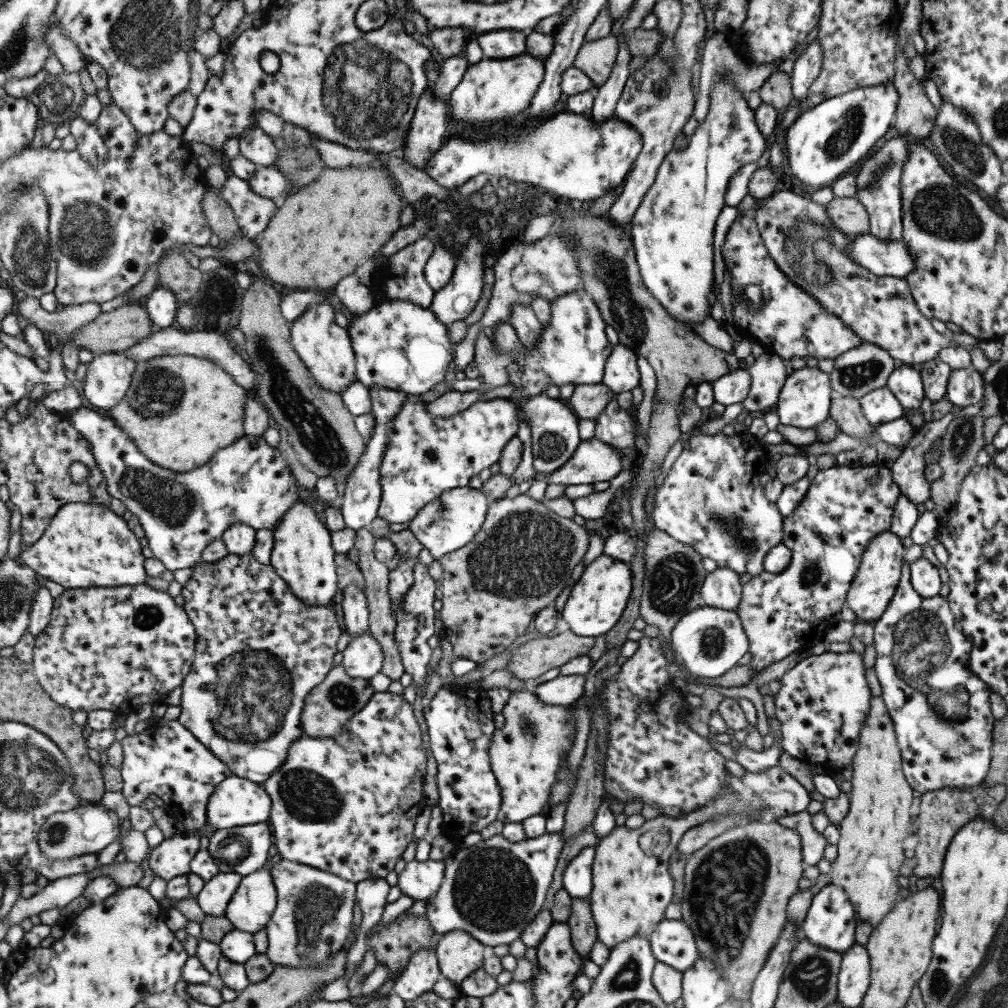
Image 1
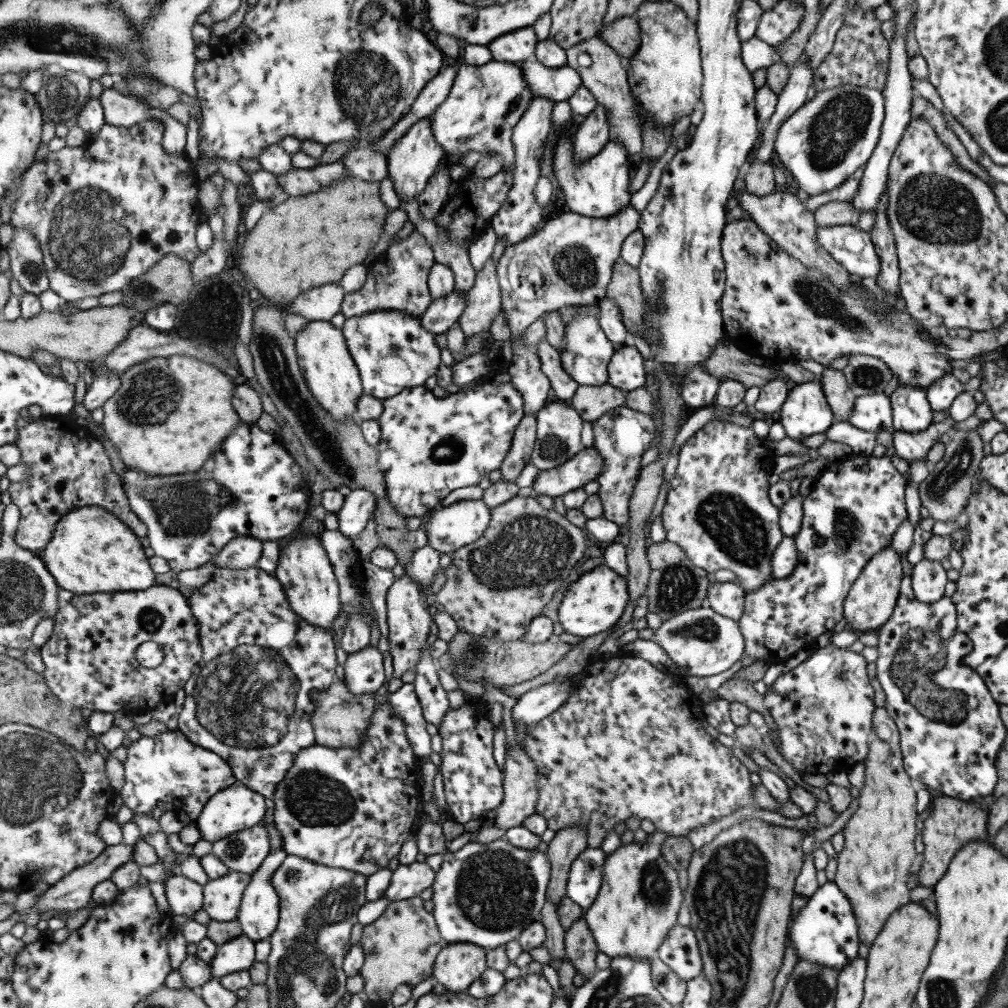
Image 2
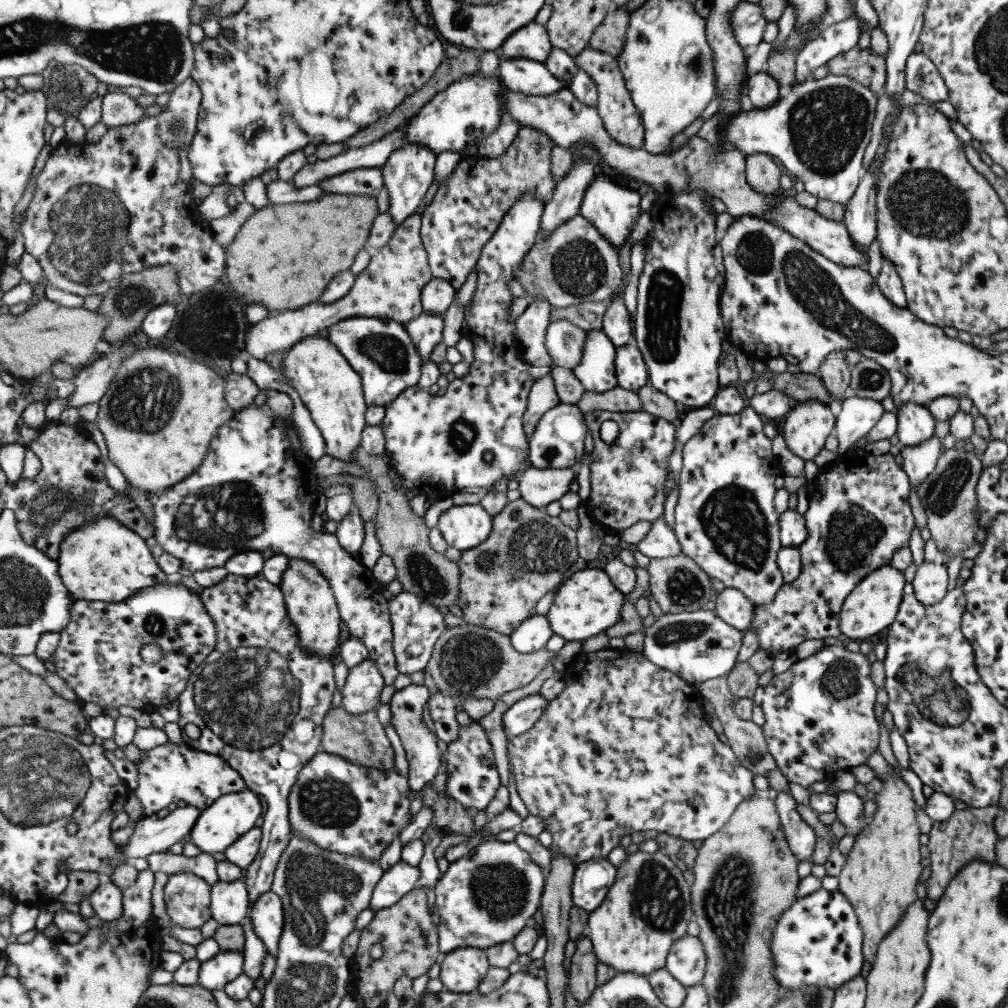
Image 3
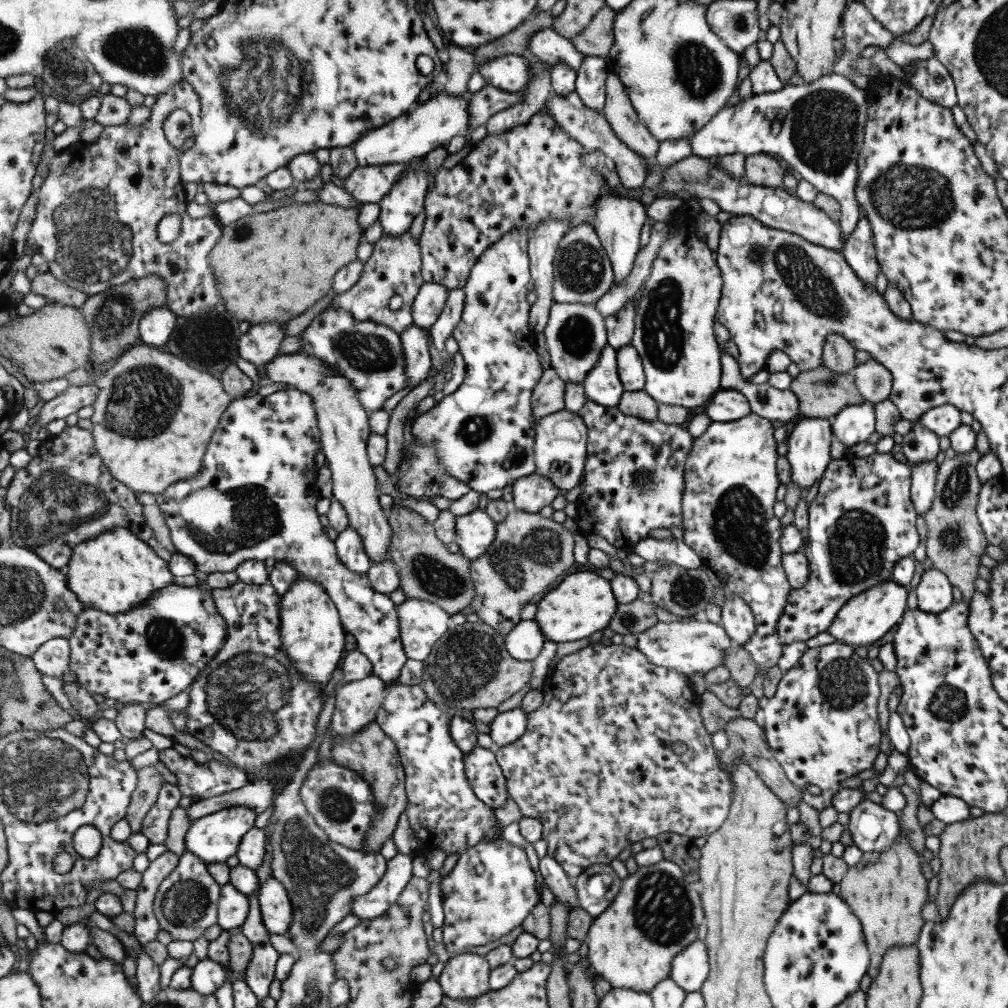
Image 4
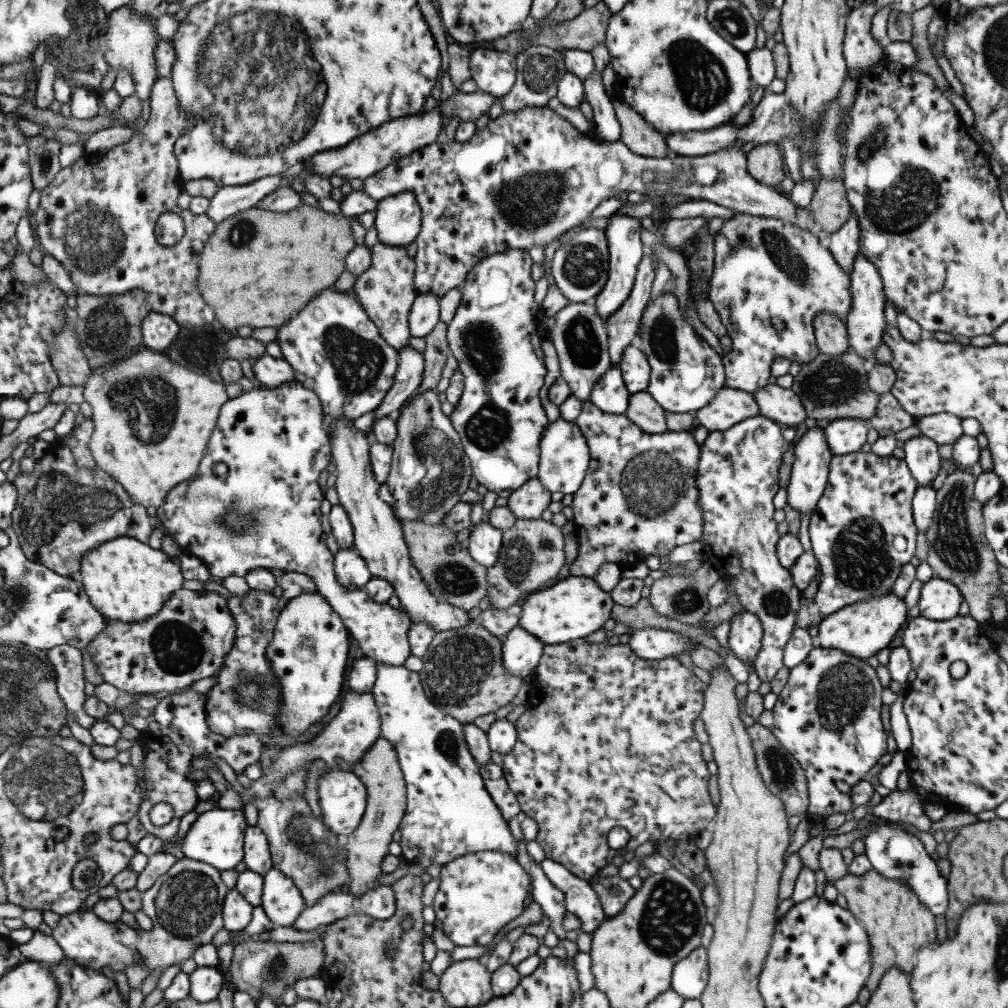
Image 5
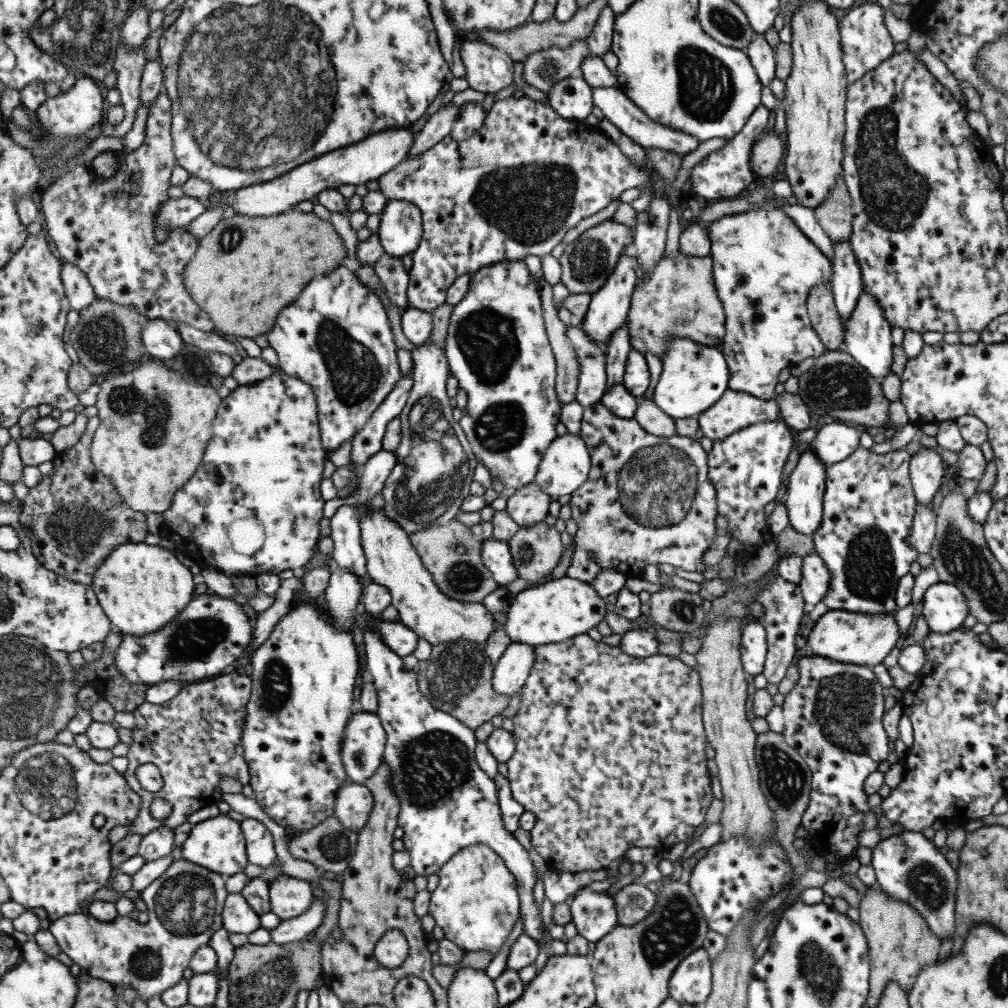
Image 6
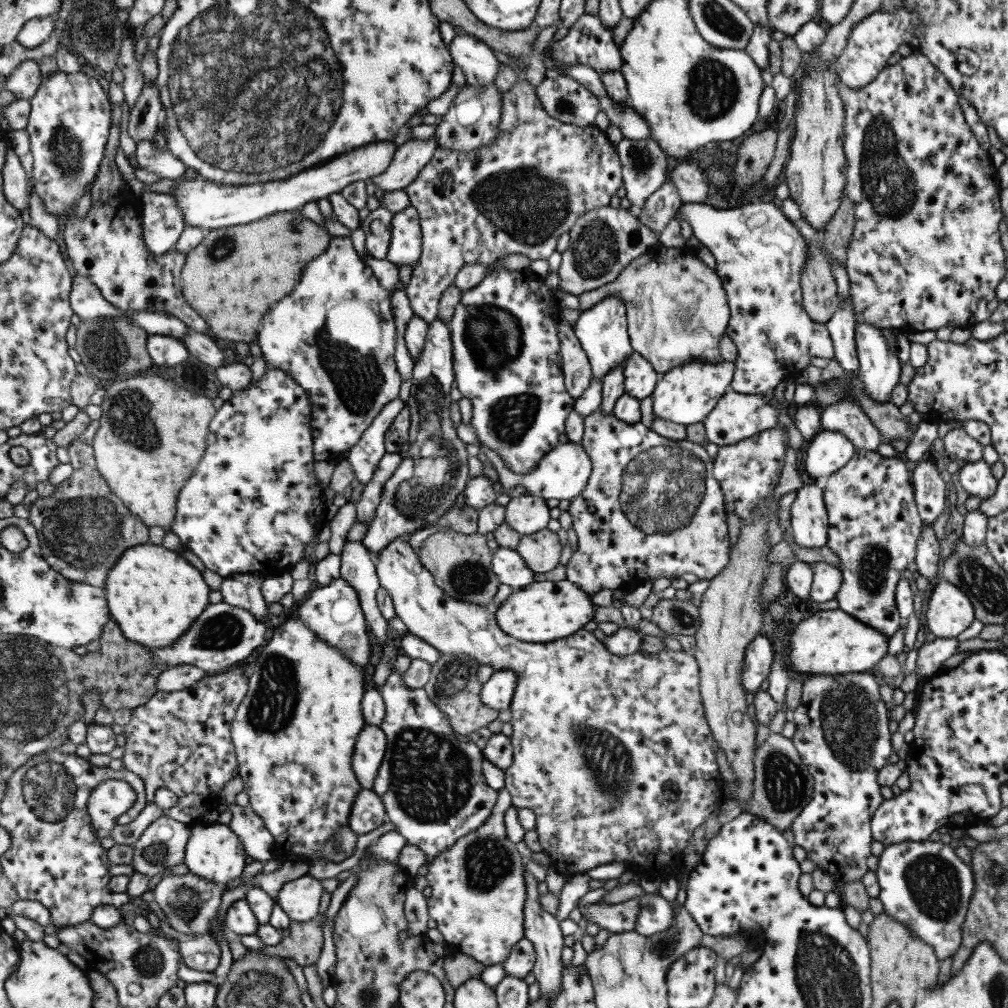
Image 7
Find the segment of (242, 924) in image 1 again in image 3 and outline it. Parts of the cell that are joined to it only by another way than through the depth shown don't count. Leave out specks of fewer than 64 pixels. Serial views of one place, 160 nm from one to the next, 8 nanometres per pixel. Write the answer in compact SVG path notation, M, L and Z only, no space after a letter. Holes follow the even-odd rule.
M272 890L266 892L254 902L250 917L254 922L255 933L266 942L269 952L276 957L286 923L284 901Z

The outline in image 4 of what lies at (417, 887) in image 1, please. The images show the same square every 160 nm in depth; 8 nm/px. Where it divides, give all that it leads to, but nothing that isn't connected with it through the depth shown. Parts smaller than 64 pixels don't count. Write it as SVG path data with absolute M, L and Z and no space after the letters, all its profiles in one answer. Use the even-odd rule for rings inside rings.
M400 852L388 862L388 872L381 882L371 892L356 898L352 915L371 919L387 914L393 904L400 902L402 892L414 877L414 858Z

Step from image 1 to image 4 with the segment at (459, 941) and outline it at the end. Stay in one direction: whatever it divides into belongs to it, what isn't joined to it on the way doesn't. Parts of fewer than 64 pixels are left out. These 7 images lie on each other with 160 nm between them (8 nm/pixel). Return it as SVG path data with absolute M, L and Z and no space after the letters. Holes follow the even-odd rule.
M473 953L450 955L443 966L439 982L446 996L451 998L475 998L492 990L489 959Z

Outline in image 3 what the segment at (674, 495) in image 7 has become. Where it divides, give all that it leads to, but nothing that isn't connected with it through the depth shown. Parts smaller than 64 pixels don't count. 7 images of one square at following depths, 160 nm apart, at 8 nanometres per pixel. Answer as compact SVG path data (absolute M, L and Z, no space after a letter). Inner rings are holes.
M590 410L583 413L586 428L591 431L593 451L590 453L590 493L583 504L588 517L593 524L598 524L607 534L620 535L625 528L629 528L638 520L647 520L654 523L654 520L663 515L664 480L669 472L667 459L676 449L674 434L676 428L664 418L657 418L645 411L609 411ZM603 420L613 420L618 426L618 433L612 442L601 441L598 435L599 424Z

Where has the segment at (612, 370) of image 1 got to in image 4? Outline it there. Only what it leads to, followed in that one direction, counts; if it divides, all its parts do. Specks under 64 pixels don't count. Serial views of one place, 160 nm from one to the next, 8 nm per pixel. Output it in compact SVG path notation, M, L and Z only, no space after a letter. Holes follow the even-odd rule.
M627 344L616 350L617 374L624 391L639 391L644 386L642 362L637 351Z

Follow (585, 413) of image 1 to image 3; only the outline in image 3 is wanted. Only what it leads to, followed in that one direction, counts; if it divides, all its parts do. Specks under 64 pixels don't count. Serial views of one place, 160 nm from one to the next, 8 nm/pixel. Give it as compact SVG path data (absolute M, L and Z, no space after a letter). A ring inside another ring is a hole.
M613 387L600 393L584 390L575 405L582 413L590 410L641 411L637 393L621 387Z

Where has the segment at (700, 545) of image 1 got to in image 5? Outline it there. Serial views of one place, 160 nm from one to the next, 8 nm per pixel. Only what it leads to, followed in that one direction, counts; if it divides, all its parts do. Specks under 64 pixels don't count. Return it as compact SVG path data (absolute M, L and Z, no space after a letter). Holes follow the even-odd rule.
M757 415L741 420L727 430L709 431L705 440L699 445L699 459L696 466L696 487L702 526L700 536L702 561L711 565L718 576L730 582L744 610L754 614L761 623L761 646L752 662L761 683L771 682L783 668L783 650L794 629L801 594L801 590L795 588L789 571L778 563L775 554L780 536L772 517L774 508L771 499L778 489L777 469L781 464L783 453L789 448L789 442L781 436L782 429L780 424Z

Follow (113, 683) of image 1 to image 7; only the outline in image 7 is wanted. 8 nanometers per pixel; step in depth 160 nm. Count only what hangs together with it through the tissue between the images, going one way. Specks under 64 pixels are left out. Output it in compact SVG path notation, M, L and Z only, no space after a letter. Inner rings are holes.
M224 600L209 604L201 618L192 624L192 628L168 649L153 650L150 648L157 663L165 665L167 669L183 664L195 665L199 669L210 673L211 676L225 672L238 665L243 665L259 646L267 640L267 626L261 619L249 610L233 606Z

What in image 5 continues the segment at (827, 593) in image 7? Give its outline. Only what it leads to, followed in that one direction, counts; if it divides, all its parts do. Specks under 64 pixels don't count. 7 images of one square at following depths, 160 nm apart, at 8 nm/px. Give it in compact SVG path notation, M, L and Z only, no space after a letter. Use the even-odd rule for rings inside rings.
M804 514L800 516L796 537L801 544L802 553L794 564L788 568L795 588L799 588L800 590L804 589L813 580L815 574L816 576L818 574L818 563L813 556L808 536L809 515Z

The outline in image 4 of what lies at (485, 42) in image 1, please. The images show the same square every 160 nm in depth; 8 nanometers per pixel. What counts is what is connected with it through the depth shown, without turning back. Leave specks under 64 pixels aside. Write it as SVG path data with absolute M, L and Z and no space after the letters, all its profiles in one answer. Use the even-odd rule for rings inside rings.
M540 28L533 32L528 38L526 50L528 54L536 55L541 62L547 64L567 63L575 72L585 57L569 40L559 36L552 28Z

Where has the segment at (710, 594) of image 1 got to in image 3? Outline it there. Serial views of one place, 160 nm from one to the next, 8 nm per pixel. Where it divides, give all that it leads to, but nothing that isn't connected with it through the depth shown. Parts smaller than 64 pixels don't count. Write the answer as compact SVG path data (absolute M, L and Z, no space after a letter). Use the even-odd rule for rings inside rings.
M725 587L715 596L714 613L734 629L745 631L753 616L754 604L734 588Z

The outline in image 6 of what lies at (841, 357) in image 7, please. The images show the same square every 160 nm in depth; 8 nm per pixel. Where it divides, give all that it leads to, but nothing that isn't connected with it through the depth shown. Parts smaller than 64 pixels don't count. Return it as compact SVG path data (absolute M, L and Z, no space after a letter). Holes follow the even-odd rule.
M848 242L832 244L832 248L832 273L829 283L839 322L843 325L845 320L849 320L849 314L857 306L858 296L862 293L861 273Z

